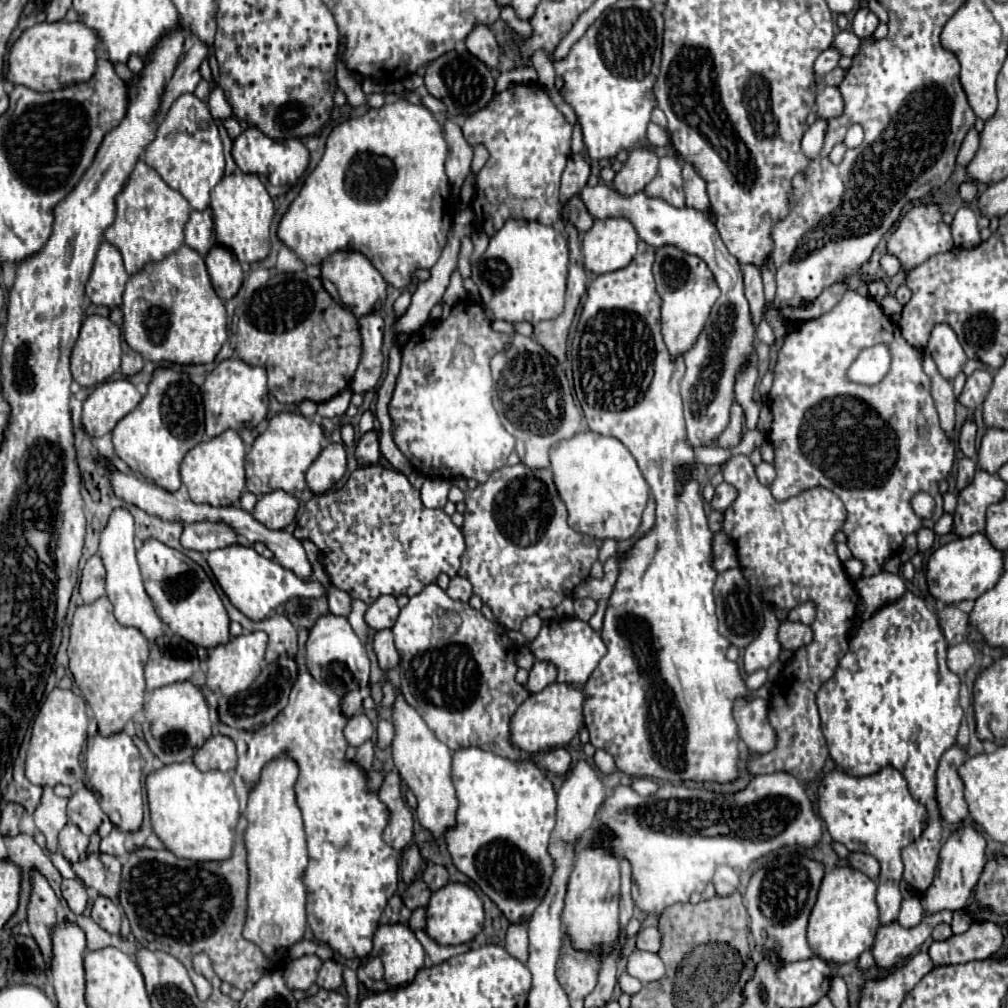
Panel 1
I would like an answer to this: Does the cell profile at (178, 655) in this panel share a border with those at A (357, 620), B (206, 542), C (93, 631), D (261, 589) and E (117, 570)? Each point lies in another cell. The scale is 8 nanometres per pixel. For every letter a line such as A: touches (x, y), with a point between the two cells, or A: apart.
A: apart
B: apart
C: touches (144, 667)
D: apart
E: touches (159, 638)

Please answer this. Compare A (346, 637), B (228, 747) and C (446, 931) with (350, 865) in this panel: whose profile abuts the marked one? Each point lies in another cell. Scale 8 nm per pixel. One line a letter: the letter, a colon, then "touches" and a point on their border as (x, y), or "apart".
A: touches (321, 682)
B: touches (234, 744)
C: apart

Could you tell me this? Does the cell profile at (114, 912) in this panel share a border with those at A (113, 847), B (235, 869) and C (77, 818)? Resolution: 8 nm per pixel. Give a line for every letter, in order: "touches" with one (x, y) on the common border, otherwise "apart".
A: apart
B: touches (120, 907)
C: apart

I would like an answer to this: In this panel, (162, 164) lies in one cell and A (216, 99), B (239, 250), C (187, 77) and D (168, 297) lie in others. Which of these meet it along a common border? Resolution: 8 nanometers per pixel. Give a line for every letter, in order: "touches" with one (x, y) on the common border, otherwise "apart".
A: touches (210, 113)
B: touches (212, 189)
C: touches (174, 101)
D: apart

